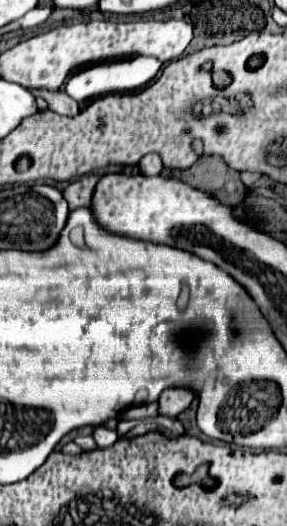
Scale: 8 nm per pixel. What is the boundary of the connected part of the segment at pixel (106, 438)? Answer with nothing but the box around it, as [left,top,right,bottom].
[95,427,117,449]

